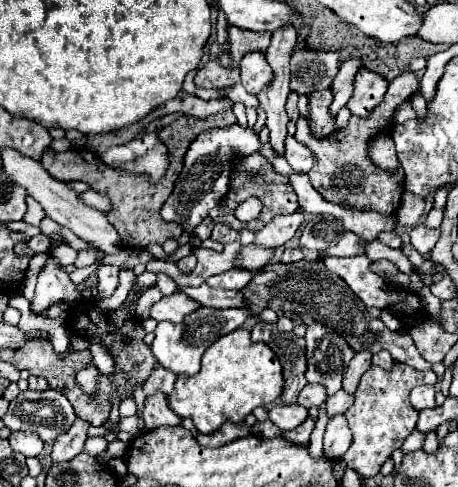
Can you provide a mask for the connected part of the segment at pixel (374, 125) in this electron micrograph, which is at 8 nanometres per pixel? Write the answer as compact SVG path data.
M403 72L403 76L397 76L395 80L389 82L389 90L383 98L383 102L373 110L373 114L369 114L367 118L357 118L351 116L347 128L337 130L325 138L313 138L309 134L307 122L303 116L299 116L297 120L297 132L295 138L299 142L303 142L305 146L309 146L315 154L315 166L309 170L309 180L313 184L313 188L329 202L341 204L341 206L349 206L349 208L367 208L367 210L375 210L381 214L395 214L399 210L401 204L401 196L405 192L403 188L403 178L405 174L401 174L401 166L397 166L395 170L383 170L377 164L371 162L371 158L367 156L367 148L369 142L379 136L379 134L387 134L391 130L391 120L395 114L395 108L399 104L403 104L405 100L409 100L419 88L419 82L415 78L413 72Z

